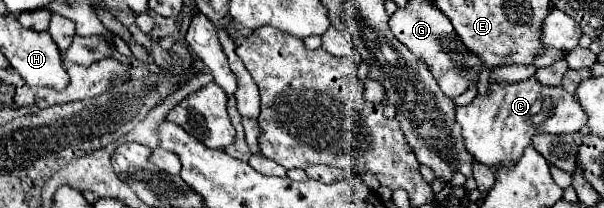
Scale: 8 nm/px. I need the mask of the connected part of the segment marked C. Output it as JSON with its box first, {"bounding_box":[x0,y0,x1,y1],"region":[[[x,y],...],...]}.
{"bounding_box":[455,78,587,168],"region":[[[535,78],[519,84],[489,86],[485,98],[475,98],[469,106],[455,108],[455,120],[461,124],[465,146],[475,160],[491,168],[515,164],[523,148],[531,144],[531,138],[541,132],[549,134],[577,134],[587,124],[577,98],[565,92],[561,86],[541,86]]]}

